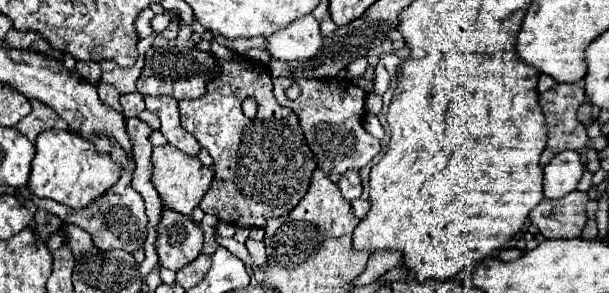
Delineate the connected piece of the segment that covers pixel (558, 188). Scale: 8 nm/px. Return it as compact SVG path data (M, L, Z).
M564 151L558 153L546 167L544 167L544 195L546 197L564 197L576 189L578 181L582 179L584 165L580 161L578 151Z

